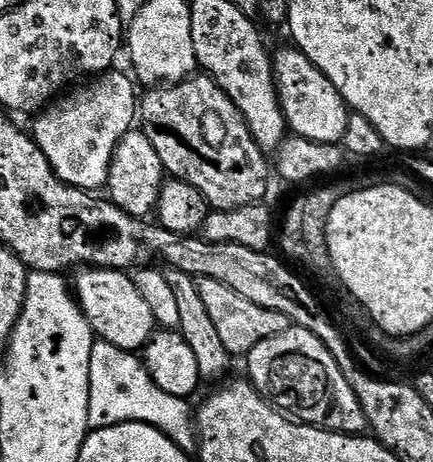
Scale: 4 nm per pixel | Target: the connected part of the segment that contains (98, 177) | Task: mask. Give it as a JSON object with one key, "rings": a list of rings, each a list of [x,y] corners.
{"rings":[[[118,71],[103,72],[94,82],[98,84],[66,94],[71,96],[63,95],[49,111],[42,114],[47,116],[39,115],[39,120],[34,124],[34,143],[48,158],[54,173],[69,187],[83,190],[105,189],[114,151],[127,132],[135,127],[136,113],[140,108],[139,97],[134,97],[135,81]]]}

